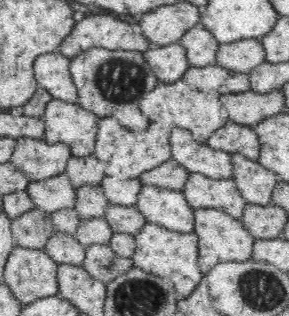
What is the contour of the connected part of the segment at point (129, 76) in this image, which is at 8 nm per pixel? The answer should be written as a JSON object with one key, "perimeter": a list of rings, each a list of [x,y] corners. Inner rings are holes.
{"perimeter":[[[88,48],[70,59],[71,79],[78,92],[78,104],[99,118],[113,117],[129,131],[142,132],[148,128],[151,120],[140,111],[140,101],[160,82],[141,52],[127,51],[125,58],[120,58],[120,52],[108,52],[110,49]]]}

